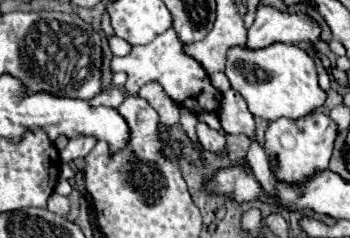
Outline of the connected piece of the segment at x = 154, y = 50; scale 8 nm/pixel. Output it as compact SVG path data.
M169 28L167 32L157 36L151 44L131 46L131 52L127 56L113 56L111 72L127 74L127 82L125 82L127 94L137 94L139 88L147 82L159 82L163 86L163 90L167 92L167 96L177 106L183 106L183 108L191 110L193 114L199 114L199 112L217 114L219 112L221 92L217 92L217 88L213 88L209 74L203 70L203 66L183 52L183 44L179 42L173 28Z

